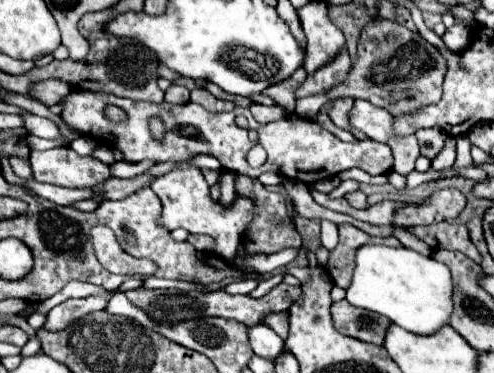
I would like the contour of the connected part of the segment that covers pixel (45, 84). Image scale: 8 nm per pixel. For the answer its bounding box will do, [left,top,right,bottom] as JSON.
[29,80,75,106]

